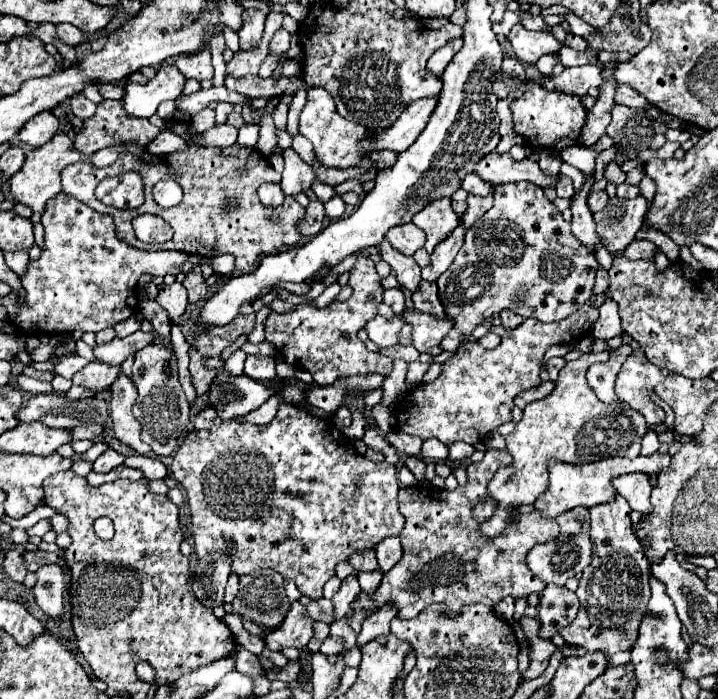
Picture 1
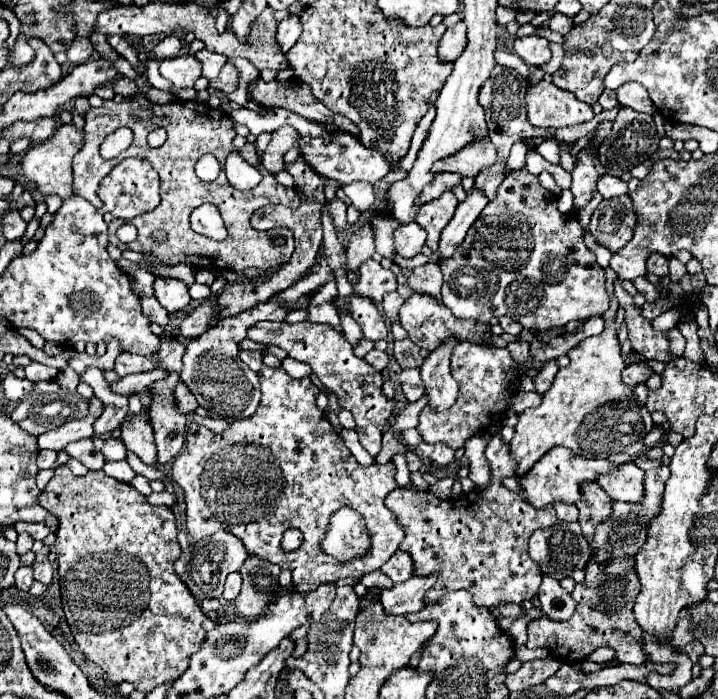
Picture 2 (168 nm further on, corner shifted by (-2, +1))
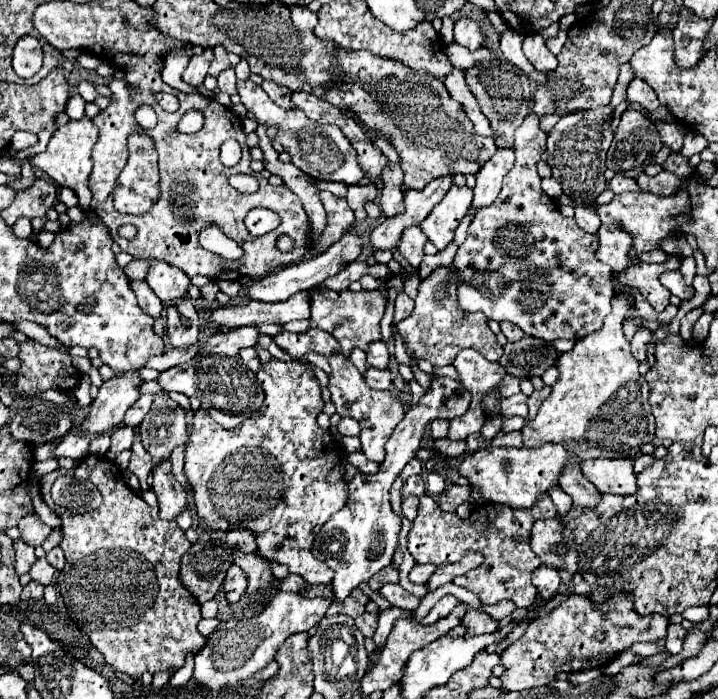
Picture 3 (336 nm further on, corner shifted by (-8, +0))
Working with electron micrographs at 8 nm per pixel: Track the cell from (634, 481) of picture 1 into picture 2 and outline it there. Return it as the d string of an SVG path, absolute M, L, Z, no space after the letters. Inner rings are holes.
M622 463L612 469L608 475L598 475L596 483L616 501L632 501L636 503L642 499L642 481L644 471L638 469L634 463Z

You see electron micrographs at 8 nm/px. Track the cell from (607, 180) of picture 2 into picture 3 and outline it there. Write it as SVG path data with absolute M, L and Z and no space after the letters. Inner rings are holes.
M616 174L616 176L608 182L608 188L610 188L614 194L620 194L620 192L624 192L624 190L630 190L630 192L638 192L638 190L640 190L640 188L636 186L636 180L630 180L630 178L622 176L622 174Z

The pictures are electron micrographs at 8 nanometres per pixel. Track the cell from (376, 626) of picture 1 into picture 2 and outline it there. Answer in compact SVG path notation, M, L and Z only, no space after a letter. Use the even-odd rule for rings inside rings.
M436 575L416 577L406 583L398 583L392 589L382 591L382 607L390 615L408 615L420 611L424 603L426 591L436 583Z

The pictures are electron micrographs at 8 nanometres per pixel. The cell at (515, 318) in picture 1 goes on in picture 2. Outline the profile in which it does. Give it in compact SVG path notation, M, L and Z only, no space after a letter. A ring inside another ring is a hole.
M500 317L500 325L502 325L504 333L508 333L508 335L520 335L522 329L524 329L520 323L516 323L516 321L510 319L510 317Z

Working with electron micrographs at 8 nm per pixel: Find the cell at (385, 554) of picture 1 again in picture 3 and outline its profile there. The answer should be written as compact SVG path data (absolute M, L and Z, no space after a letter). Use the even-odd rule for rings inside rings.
M414 564L414 568L410 570L408 578L414 584L426 584L428 578L434 574L434 570L436 570L434 564Z

